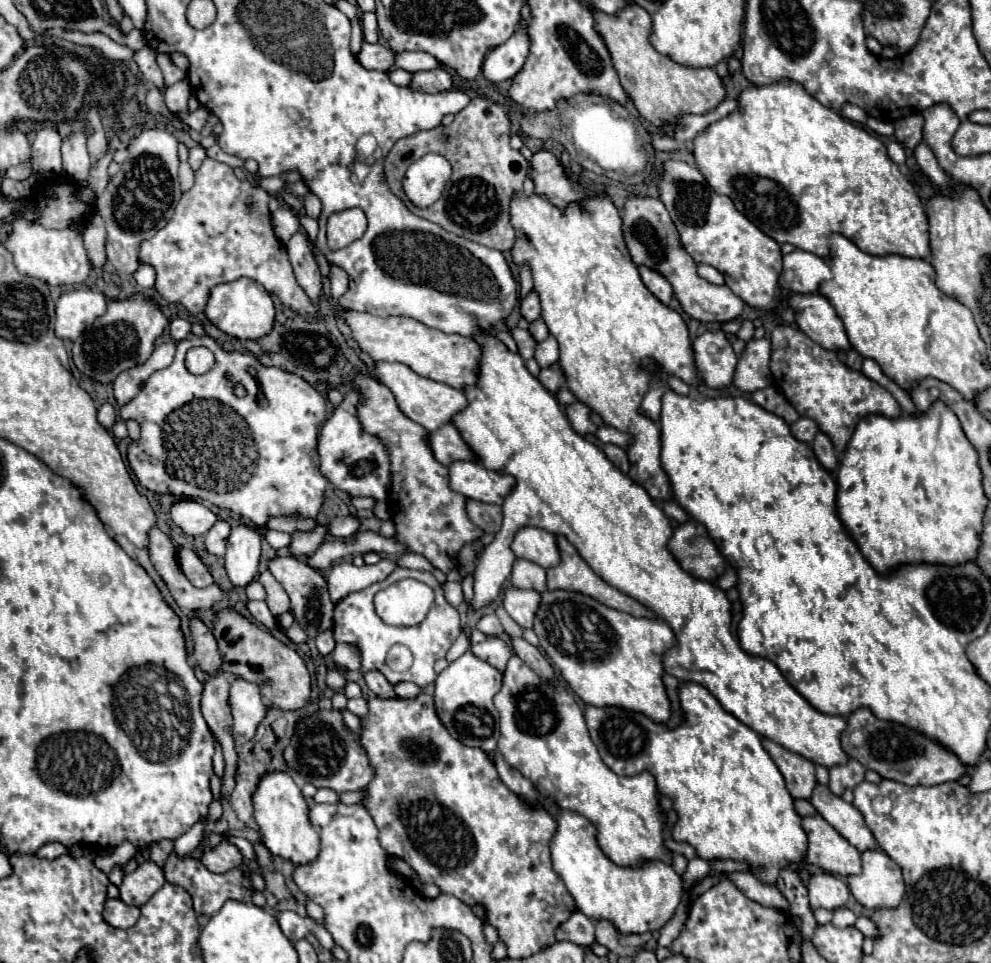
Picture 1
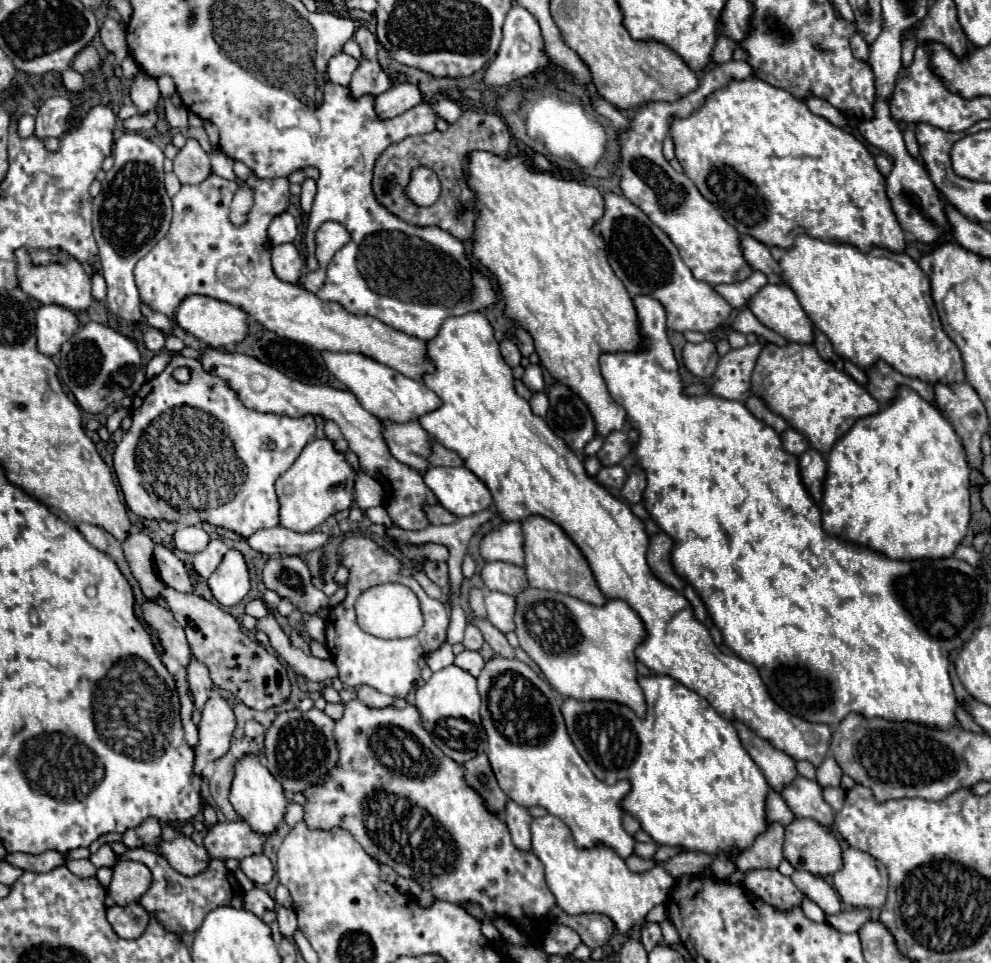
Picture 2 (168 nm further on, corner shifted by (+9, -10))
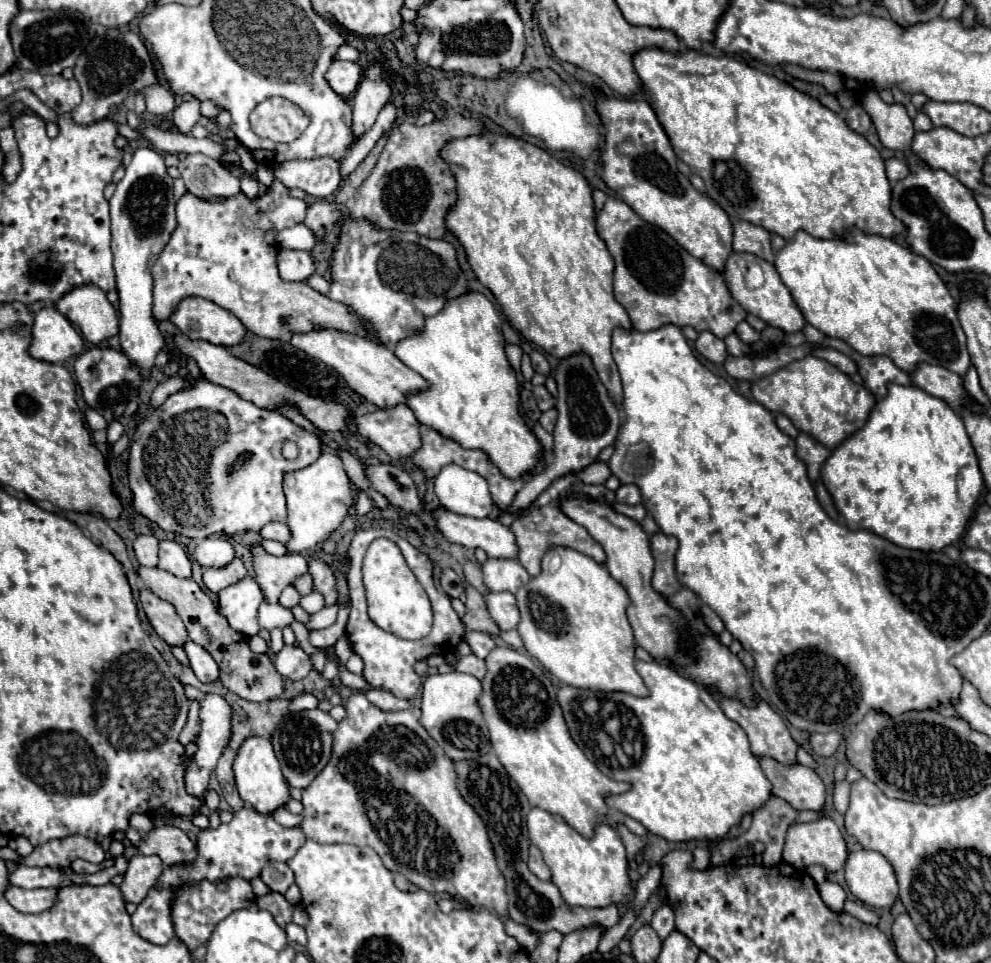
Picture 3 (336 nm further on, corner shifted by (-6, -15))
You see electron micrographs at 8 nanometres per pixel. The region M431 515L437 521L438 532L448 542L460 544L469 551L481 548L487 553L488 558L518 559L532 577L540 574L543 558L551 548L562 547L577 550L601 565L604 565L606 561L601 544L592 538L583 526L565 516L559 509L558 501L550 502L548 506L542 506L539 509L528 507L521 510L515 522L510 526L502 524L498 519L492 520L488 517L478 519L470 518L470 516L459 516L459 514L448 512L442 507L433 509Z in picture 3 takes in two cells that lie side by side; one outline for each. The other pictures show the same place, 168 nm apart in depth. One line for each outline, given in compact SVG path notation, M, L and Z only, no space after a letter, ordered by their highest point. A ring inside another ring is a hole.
M558 501L550 502L548 506L542 506L539 509L528 507L521 510L510 527L515 533L516 544L519 546L518 561L532 577L540 574L546 552L556 547L577 550L577 552L596 560L598 564L605 564L606 555L601 544L592 538L583 526L565 516L559 509Z
M442 507L431 511L432 518L437 522L438 532L447 539L448 542L460 544L469 551L481 548L487 553L488 558L499 558L505 560L516 560L519 555L519 546L516 544L515 533L511 527L502 524L497 519L491 518L470 518L470 516L459 516L453 512L448 512Z

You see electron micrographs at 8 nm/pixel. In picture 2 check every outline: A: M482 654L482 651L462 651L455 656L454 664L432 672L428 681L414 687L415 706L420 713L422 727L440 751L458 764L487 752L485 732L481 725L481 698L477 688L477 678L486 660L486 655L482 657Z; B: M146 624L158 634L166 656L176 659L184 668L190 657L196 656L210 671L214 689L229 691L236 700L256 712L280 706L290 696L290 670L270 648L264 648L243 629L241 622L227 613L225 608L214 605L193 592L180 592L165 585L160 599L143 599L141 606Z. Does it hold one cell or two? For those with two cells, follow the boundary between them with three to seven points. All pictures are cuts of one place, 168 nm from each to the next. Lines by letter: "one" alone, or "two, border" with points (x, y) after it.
A: two, border (453, 664), (463, 668), (476, 678)
B: two, border (160, 599), (183, 630), (192, 654)

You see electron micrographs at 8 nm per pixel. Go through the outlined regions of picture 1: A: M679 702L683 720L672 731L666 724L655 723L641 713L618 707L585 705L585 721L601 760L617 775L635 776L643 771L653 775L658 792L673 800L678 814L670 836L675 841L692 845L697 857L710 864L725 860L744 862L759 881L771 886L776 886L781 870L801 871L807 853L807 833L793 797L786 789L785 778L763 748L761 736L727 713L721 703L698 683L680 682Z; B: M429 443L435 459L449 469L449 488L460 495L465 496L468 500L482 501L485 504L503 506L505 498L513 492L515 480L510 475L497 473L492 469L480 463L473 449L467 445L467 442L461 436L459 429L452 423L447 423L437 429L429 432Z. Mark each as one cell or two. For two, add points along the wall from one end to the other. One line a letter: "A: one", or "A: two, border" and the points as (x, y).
A: one
B: two, border (479, 462), (455, 460), (447, 465)

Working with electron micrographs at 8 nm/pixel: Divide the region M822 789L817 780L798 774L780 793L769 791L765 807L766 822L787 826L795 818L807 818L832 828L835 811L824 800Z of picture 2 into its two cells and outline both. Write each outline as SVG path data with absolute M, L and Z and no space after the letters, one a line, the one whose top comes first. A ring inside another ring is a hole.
M798 774L790 785L782 788L779 794L795 818L814 819L832 828L835 811L824 800L822 789L817 780L807 779Z
M769 791L766 797L766 822L778 822L782 826L789 825L795 819L794 813L788 808L788 804L776 791Z

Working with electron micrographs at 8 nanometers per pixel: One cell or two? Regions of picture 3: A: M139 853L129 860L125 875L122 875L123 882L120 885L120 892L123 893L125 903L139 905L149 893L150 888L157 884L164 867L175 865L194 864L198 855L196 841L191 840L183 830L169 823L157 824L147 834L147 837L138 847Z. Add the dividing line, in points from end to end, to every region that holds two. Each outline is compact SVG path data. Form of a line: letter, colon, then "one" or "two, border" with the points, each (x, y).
A: two, border (138, 855), (155, 854), (164, 866)

